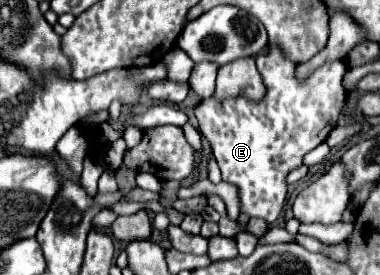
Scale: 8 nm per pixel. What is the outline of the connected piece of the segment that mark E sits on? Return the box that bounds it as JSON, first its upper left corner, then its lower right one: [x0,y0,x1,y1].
[194,43,348,225]

